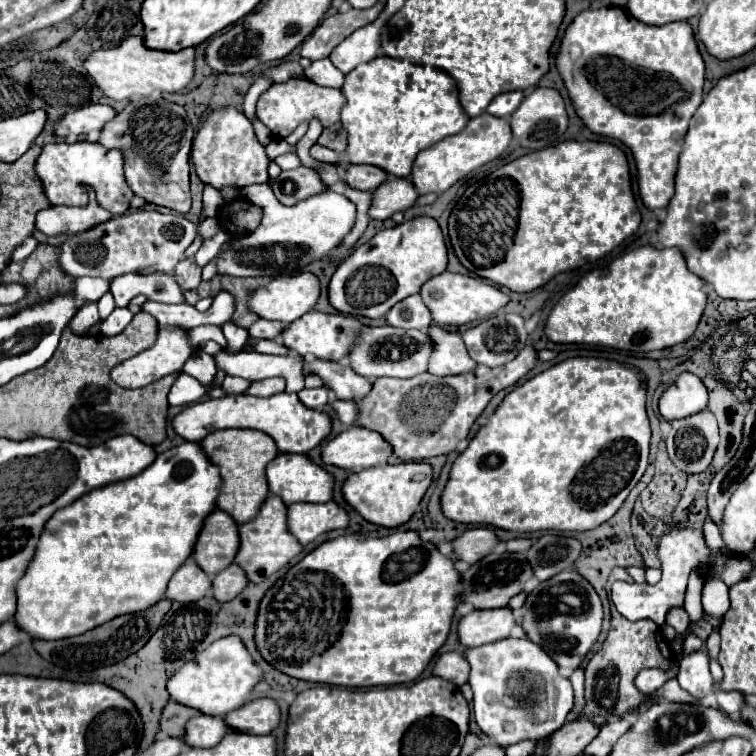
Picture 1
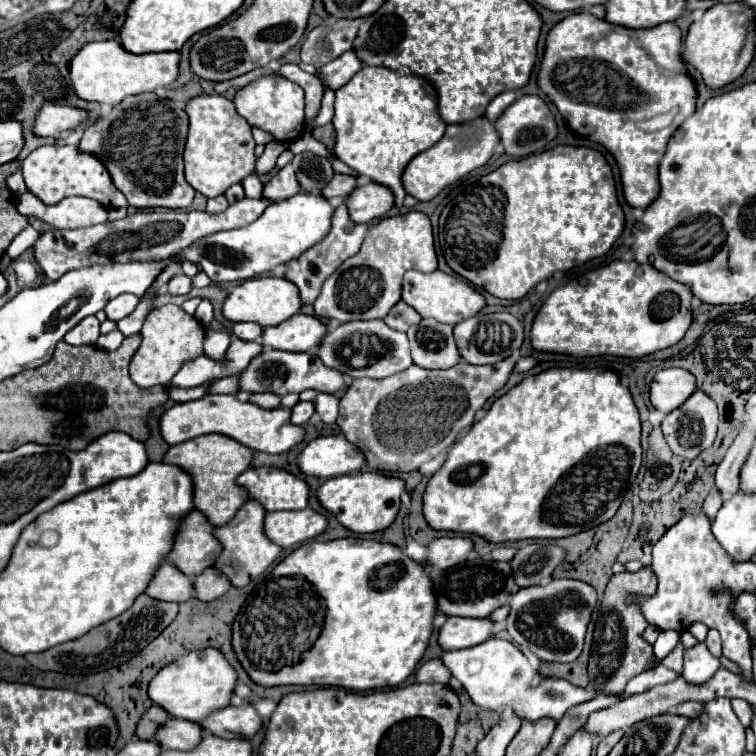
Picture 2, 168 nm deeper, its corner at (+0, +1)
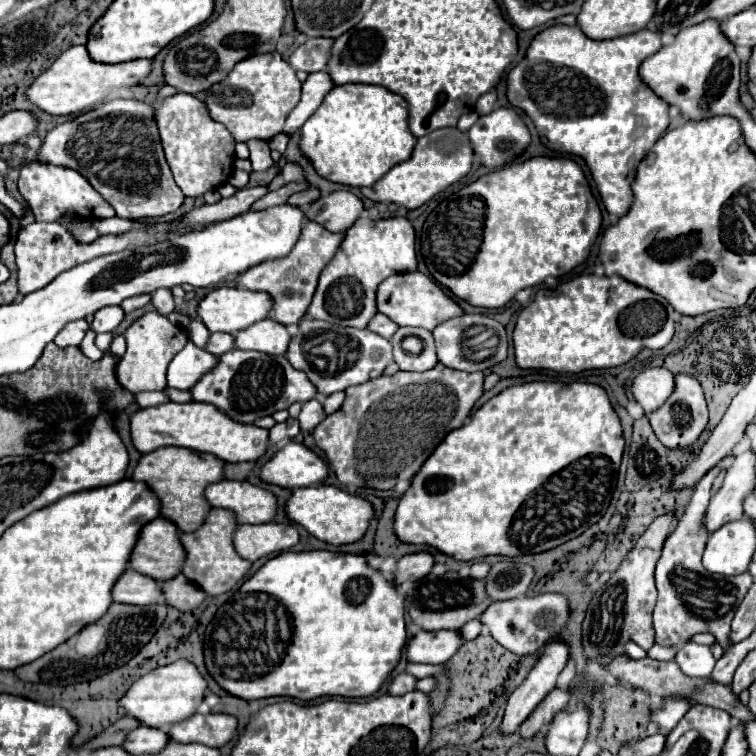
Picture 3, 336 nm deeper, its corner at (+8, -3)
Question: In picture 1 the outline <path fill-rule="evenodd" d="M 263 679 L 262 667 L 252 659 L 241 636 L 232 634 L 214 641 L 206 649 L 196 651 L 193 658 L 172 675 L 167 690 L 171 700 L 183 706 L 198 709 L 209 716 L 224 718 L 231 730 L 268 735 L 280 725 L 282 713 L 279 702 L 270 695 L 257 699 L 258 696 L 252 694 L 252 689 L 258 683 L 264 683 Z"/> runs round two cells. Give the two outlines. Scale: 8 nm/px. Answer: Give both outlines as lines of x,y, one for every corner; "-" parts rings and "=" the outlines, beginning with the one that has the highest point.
232,634
214,641
206,649
196,651
193,658
172,675
167,690
171,700
183,706
224,718
227,713
249,703
255,697
252,689
258,683
262,685
263,679
262,667
252,659
241,636
=
255,696
246,705
232,710
224,717
231,730
241,731
241,733
250,733
251,735
268,735
280,725
279,702
267,697

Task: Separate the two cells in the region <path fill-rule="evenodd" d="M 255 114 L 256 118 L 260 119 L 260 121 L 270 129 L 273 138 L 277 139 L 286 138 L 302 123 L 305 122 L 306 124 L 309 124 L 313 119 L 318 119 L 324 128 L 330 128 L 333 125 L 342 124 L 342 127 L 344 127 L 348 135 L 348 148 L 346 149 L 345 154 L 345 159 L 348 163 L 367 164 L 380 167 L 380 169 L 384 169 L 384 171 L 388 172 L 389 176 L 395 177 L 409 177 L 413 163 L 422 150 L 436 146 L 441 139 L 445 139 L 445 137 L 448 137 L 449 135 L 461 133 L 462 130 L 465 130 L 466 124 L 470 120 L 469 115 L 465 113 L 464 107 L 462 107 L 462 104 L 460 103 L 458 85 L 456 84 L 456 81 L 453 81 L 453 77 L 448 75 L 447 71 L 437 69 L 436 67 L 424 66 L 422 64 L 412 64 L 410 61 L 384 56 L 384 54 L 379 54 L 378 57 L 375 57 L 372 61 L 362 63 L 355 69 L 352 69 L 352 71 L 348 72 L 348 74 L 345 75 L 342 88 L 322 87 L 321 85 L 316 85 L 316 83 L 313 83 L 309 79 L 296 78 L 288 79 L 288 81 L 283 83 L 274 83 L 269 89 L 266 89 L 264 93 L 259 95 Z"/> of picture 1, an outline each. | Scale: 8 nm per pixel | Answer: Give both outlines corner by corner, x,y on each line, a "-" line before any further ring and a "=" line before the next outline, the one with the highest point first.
384,54
358,65
345,75
342,84
345,107
341,110
341,124
348,135
345,159
351,164
367,164
380,167
389,176
409,177
413,163
422,150
436,146
441,139
465,130
470,120
460,103
456,81
447,71
436,67
412,64
=
292,78
283,83
274,83
260,94
255,114
270,129
273,138
282,139
302,123
309,124
313,119
318,119
324,128
341,124
341,110
345,107
345,102
341,88
322,87
309,79

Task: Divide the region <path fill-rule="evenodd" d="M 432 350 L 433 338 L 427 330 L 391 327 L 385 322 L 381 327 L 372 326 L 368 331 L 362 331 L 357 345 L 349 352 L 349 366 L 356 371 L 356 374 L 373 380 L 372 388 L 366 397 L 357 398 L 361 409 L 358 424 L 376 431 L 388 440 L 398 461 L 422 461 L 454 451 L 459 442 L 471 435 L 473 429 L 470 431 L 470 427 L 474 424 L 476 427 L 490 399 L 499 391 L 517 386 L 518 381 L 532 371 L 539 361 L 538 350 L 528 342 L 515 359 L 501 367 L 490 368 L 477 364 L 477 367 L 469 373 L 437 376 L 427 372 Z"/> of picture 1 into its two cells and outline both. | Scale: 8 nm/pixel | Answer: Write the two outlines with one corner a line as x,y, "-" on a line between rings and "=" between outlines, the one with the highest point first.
383,326
370,327
361,332
357,345
349,352
349,366
363,377
375,380
380,377
412,378
427,373
429,357
432,356
433,338
427,330
402,329
=
528,342
515,359
501,367
490,368
477,364
472,371
461,375
437,376
427,372
412,378
377,378
373,380
372,388
366,397
357,398
361,409
358,424
376,431
381,437
388,440
398,461
422,461
450,453
456,449
459,442
471,435
473,429
470,431
470,427
474,424
476,427
479,418
490,403
490,399
499,391
517,386
518,381
532,371
539,361
537,351
533,344

